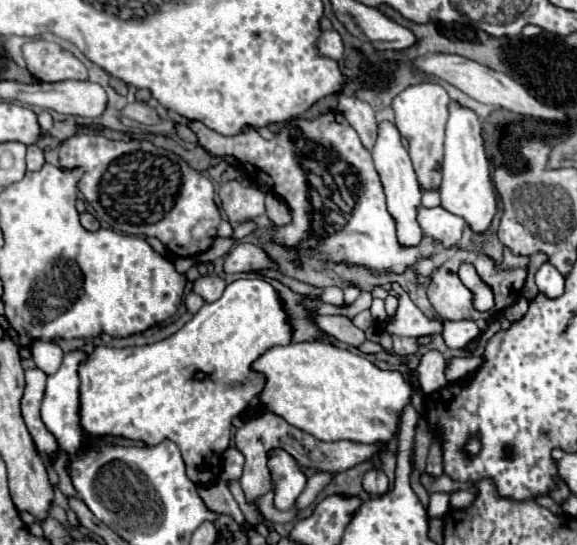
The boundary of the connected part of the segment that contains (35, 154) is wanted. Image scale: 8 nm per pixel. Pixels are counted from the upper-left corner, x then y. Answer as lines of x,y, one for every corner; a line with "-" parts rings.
30,144
26,150
26,168
40,170
42,164
44,164
44,152
36,144

